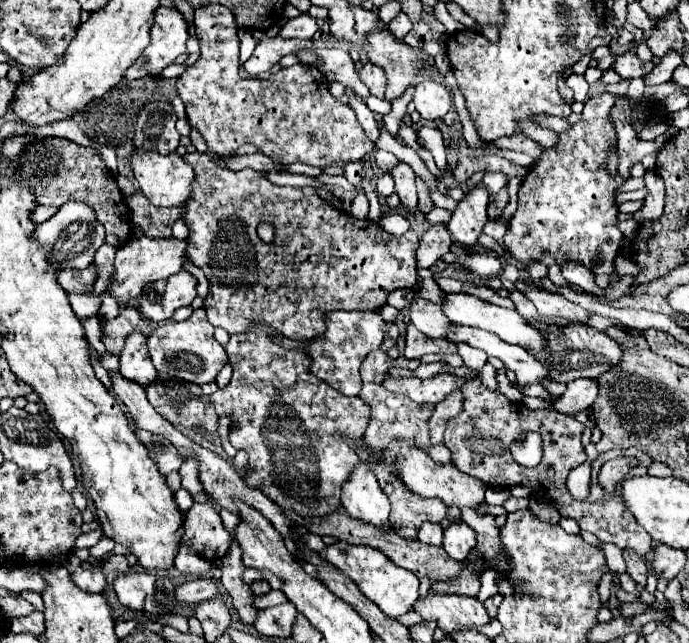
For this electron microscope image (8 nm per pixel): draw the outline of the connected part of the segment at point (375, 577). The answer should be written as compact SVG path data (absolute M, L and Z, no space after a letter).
M336 541L326 549L318 551L318 555L328 563L332 563L336 569L340 569L344 575L348 575L360 587L360 591L370 601L374 601L382 609L382 613L390 619L408 613L410 605L414 605L414 601L418 599L418 585L420 585L418 577L394 565L384 553L380 553L370 545L350 545L346 541Z

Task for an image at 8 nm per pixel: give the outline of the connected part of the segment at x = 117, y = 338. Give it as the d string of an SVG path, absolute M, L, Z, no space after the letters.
M122 305L116 319L110 319L110 321L102 323L102 343L106 345L106 351L110 355L120 355L126 337L136 329L140 329L140 333L144 337L152 335L152 329L150 329L148 321L140 315L138 307Z

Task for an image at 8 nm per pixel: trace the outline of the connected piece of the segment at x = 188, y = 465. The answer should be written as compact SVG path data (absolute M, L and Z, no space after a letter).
M190 457L184 459L184 463L180 467L180 475L182 475L182 487L190 495L196 495L196 493L202 491L202 483L198 481L198 469L196 469L194 461L190 461Z

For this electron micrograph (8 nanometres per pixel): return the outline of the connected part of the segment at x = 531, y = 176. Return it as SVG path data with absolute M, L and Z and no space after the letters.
M602 93L588 99L582 121L572 125L568 131L560 133L560 143L552 149L546 149L542 157L536 161L532 171L526 175L520 191L518 191L518 209L508 221L508 231L504 235L504 247L510 251L514 259L522 265L530 265L534 261L544 265L564 265L566 261L580 261L594 275L612 275L614 261L620 253L622 231L618 225L618 203L616 189L624 183L624 179L616 173L610 175L606 169L608 153L618 145L618 137L610 119L610 109L616 101L615 97Z

